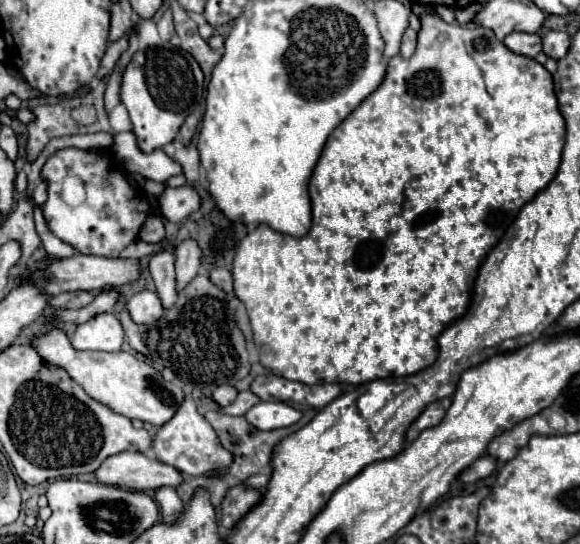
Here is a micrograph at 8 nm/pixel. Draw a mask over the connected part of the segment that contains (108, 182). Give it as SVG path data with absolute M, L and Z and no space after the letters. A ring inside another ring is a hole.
M62 148L56 150L46 164L40 170L40 178L48 184L48 200L44 204L44 218L46 224L50 226L50 230L64 242L72 244L80 254L94 254L94 256L120 256L120 252L138 240L138 232L142 228L142 224L146 222L146 218L150 216L150 204L146 198L142 198L134 186L128 182L126 172L110 162L108 158L90 152L90 150L80 150L80 148ZM72 176L70 180L74 180L74 184L70 184L70 190L64 192L62 186L66 182L66 178Z

